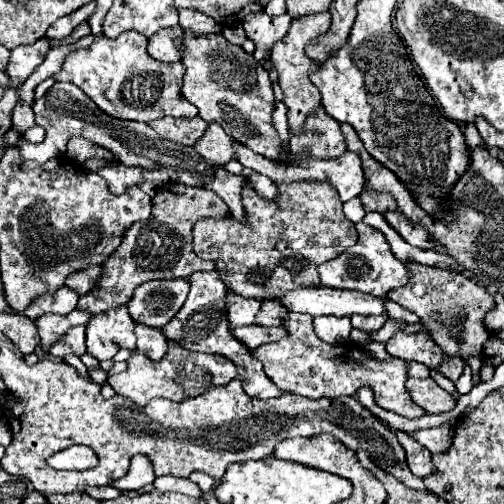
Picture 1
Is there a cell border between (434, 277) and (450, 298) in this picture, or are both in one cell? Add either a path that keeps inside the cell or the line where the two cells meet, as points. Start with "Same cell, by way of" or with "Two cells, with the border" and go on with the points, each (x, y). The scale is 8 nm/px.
Same cell, by way of (438, 291)

